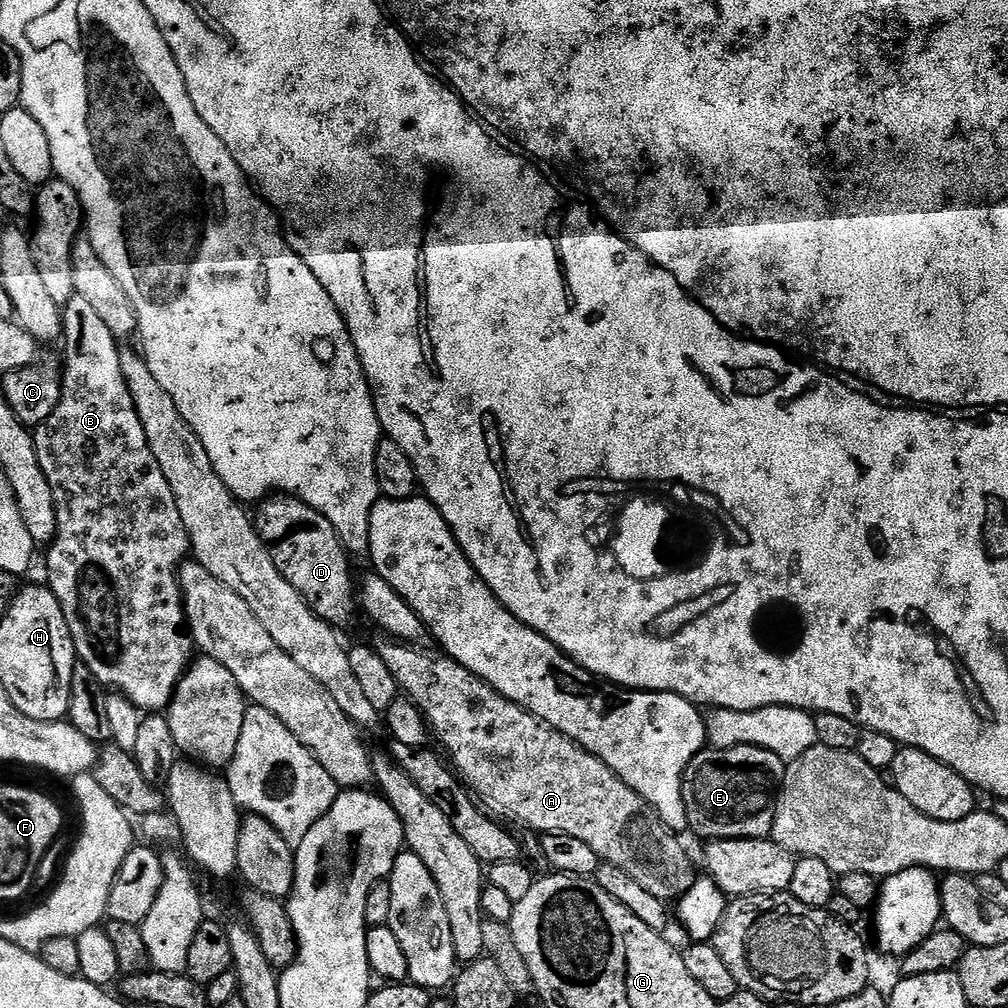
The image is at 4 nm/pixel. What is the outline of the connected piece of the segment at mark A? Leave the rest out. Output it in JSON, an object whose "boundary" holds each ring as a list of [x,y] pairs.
{"boundary":[[[380,638],[380,641],[375,641],[374,647],[382,662],[386,662],[390,674],[394,674],[397,689],[416,703],[435,739],[437,736],[452,755],[451,763],[463,783],[481,801],[484,799],[497,817],[513,816],[539,834],[570,834],[570,838],[586,842],[586,846],[590,846],[603,863],[626,870],[630,878],[637,880],[659,900],[676,902],[690,890],[698,878],[698,872],[692,869],[692,860],[680,841],[681,837],[672,832],[670,826],[666,826],[666,822],[662,822],[662,818],[658,818],[655,810],[648,805],[646,798],[630,790],[630,786],[626,786],[626,782],[622,782],[622,778],[618,778],[618,774],[614,774],[602,758],[590,754],[566,734],[549,728],[534,713],[519,708],[514,701],[507,700],[485,680],[447,655],[435,656],[432,652],[423,652],[423,647],[391,638]]]}

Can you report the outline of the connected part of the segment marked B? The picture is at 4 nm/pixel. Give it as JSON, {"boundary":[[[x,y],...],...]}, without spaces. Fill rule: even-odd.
{"boundary":[[[72,296],[70,302],[63,304],[62,315],[64,381],[60,404],[34,430],[38,462],[46,482],[50,482],[50,490],[54,490],[54,510],[58,510],[58,530],[46,548],[46,584],[62,606],[79,663],[90,666],[94,678],[105,689],[115,690],[145,713],[156,714],[167,709],[176,683],[194,659],[180,592],[180,566],[190,556],[186,526],[182,526],[174,490],[170,490],[158,458],[154,458],[154,450],[146,442],[146,430],[142,430],[138,410],[134,410],[130,386],[122,378],[122,348],[116,336],[110,334],[87,298]]]}

